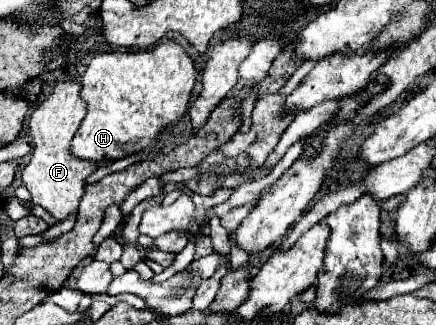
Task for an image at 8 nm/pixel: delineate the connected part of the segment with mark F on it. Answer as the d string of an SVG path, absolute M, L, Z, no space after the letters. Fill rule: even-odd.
M70 76L56 84L50 98L36 106L30 116L30 138L34 146L28 166L22 170L22 182L30 190L32 202L50 212L58 222L78 212L78 202L86 188L84 180L98 168L88 160L74 158L70 152L70 142L84 116L86 106L84 100L80 98L80 84L74 82Z

